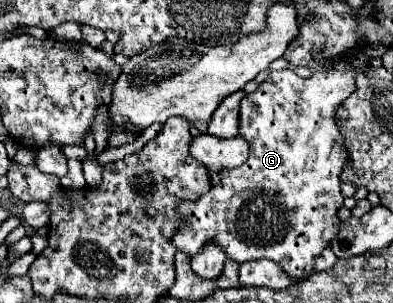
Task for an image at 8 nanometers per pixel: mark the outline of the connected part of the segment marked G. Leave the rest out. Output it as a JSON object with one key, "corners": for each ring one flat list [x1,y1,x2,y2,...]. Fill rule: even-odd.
{"corners":[[293,70,271,72,269,78,241,102,239,134,243,134,249,144,249,160,237,168,221,170,221,182,211,186,211,190,199,200,177,202,175,212,179,226,171,236,171,244,193,258,213,242,227,254,227,258,239,260,239,264,269,258,277,262,289,278,305,280,313,272,317,256,331,246,331,240,341,228,339,210,345,200,341,192,341,172,351,160,345,150,337,108,353,90,355,72,351,70,331,70,327,74,313,74,311,78,299,78]]}

